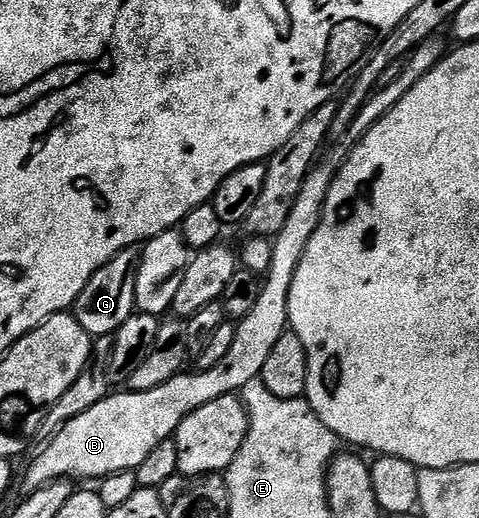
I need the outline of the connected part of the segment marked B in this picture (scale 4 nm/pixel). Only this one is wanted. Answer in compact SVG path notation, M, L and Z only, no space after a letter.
M442 36L424 40L424 44L416 47L413 54L405 59L404 65L397 71L399 74L395 73L389 81L379 85L370 95L370 99L359 108L350 127L343 134L337 135L338 143L334 147L331 145L311 167L284 228L280 228L280 232L272 239L272 264L266 269L260 300L256 300L252 312L248 312L248 316L235 325L232 348L228 348L224 360L207 370L193 372L194 374L180 373L168 380L168 384L160 384L160 388L152 388L148 392L130 390L111 393L100 400L100 404L88 408L88 412L80 412L80 416L68 420L68 424L64 424L64 428L60 428L47 441L50 443L31 460L30 467L22 478L23 491L39 490L61 478L101 480L116 472L135 471L156 449L156 444L164 444L164 440L173 438L186 414L196 412L196 408L204 408L208 400L220 400L220 396L238 394L252 380L262 377L264 363L268 361L272 348L276 348L276 340L280 340L280 336L288 332L288 292L292 288L296 268L300 268L304 248L308 248L308 240L312 240L312 232L316 232L320 216L324 212L332 180L338 175L356 144L360 144L360 140L368 136L370 129L381 118L388 116L388 112L392 112L392 108L396 108L396 104L400 104L404 96L408 96L408 92L412 92L418 81L438 61L446 57L447 53L448 45L446 46Z

